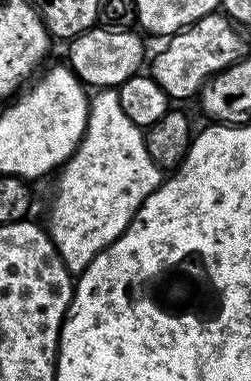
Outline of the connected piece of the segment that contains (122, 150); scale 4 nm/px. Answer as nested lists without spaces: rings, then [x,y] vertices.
[[[116,88],[92,94],[85,136],[59,176],[57,194],[49,209],[47,232],[61,262],[79,275],[101,250],[120,237],[137,214],[138,207],[163,180],[162,170],[147,151],[142,130],[127,117]]]

